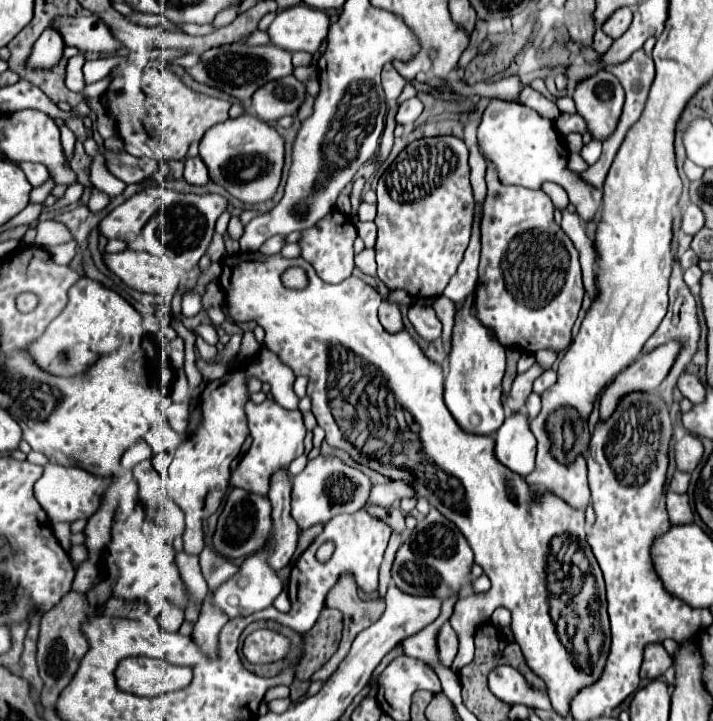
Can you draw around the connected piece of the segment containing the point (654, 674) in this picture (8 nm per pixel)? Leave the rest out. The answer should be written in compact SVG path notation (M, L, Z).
M648 644L644 650L644 662L640 670L640 678L656 680L672 666L672 658L662 648L662 644Z

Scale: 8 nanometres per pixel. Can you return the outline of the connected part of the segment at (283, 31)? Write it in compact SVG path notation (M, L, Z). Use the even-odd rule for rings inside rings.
M298 4L294 8L278 12L268 28L268 34L272 44L284 48L286 52L302 50L316 54L320 44L328 36L328 28L330 18L326 12Z

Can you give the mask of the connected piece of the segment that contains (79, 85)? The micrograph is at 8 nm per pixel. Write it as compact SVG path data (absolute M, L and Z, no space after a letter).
M74 56L68 60L66 66L66 86L74 92L82 92L84 90L84 74L82 74L82 66L84 66L84 56Z

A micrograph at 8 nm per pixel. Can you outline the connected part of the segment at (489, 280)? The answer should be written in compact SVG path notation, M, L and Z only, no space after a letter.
M486 160L486 184L488 184L488 204L484 202L484 218L482 218L482 224L480 224L482 252L480 252L478 284L476 284L476 292L474 292L476 316L478 316L480 324L484 324L488 330L494 332L494 336L500 340L500 344L504 348L518 348L520 352L526 352L526 354L534 354L534 352L544 350L544 348L554 350L554 352L562 352L572 342L572 326L574 326L574 322L578 318L578 312L582 308L582 298L584 298L582 274L580 274L580 264L578 264L578 250L574 248L572 240L564 234L564 230L554 222L554 204L542 190L526 190L522 186L504 186L498 180L496 168L494 168L494 164L490 164L490 160Z

